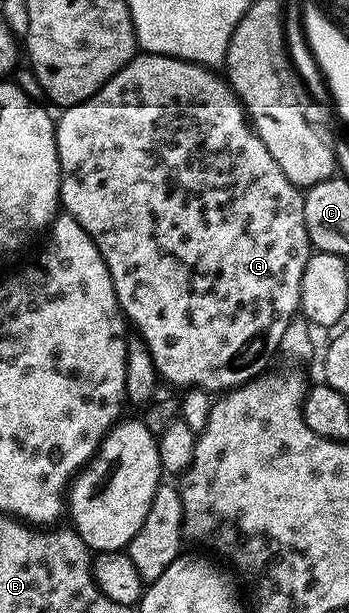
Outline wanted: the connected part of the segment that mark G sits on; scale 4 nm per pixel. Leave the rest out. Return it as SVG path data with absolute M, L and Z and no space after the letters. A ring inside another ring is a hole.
M137 52L123 69L103 84L103 88L99 88L99 92L92 94L86 102L64 107L60 114L55 122L61 165L60 205L64 213L79 220L83 232L87 232L99 248L111 272L121 312L128 325L137 329L134 330L136 337L147 344L158 375L173 386L210 392L228 392L264 375L270 369L273 353L276 355L281 349L287 324L298 317L301 309L303 268L307 268L311 247L303 220L304 193L283 176L283 168L275 164L271 152L267 152L263 140L259 140L233 87L216 69L182 58Z

